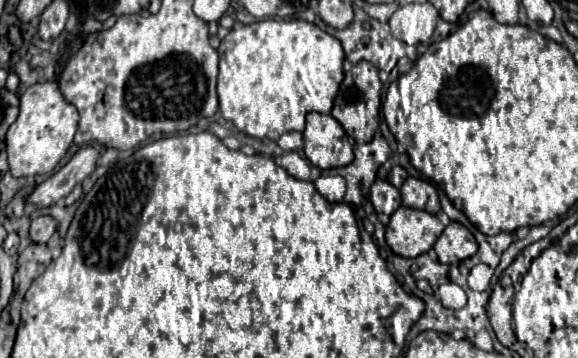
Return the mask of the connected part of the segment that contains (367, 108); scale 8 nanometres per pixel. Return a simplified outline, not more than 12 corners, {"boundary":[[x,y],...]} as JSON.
{"boundary":[[378,68],[346,72],[332,116],[358,144],[380,118]]}

